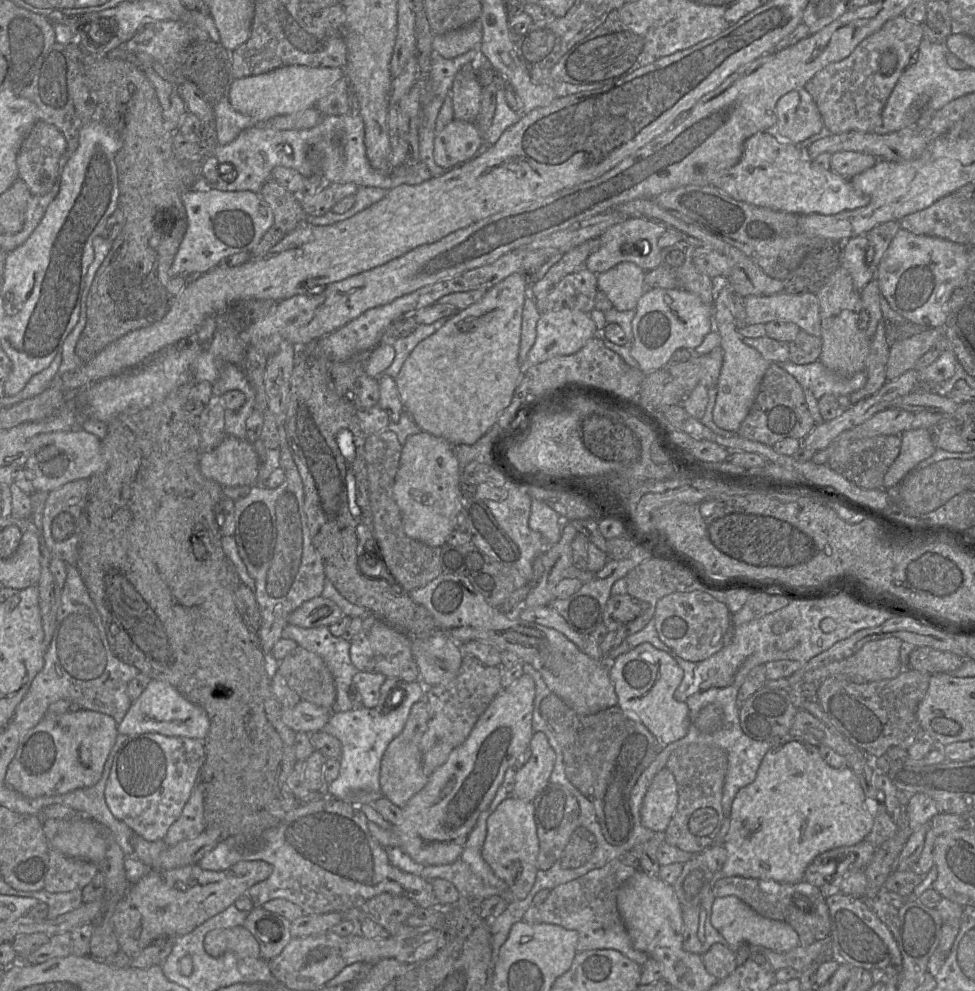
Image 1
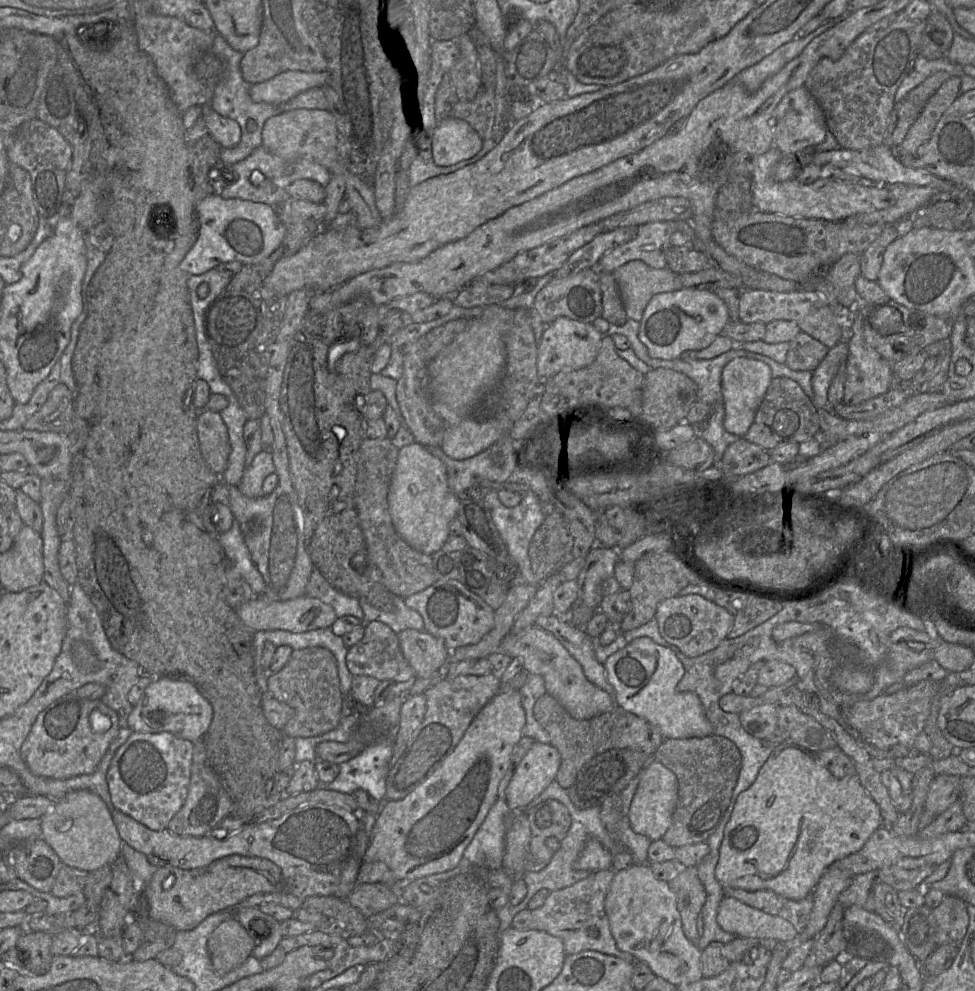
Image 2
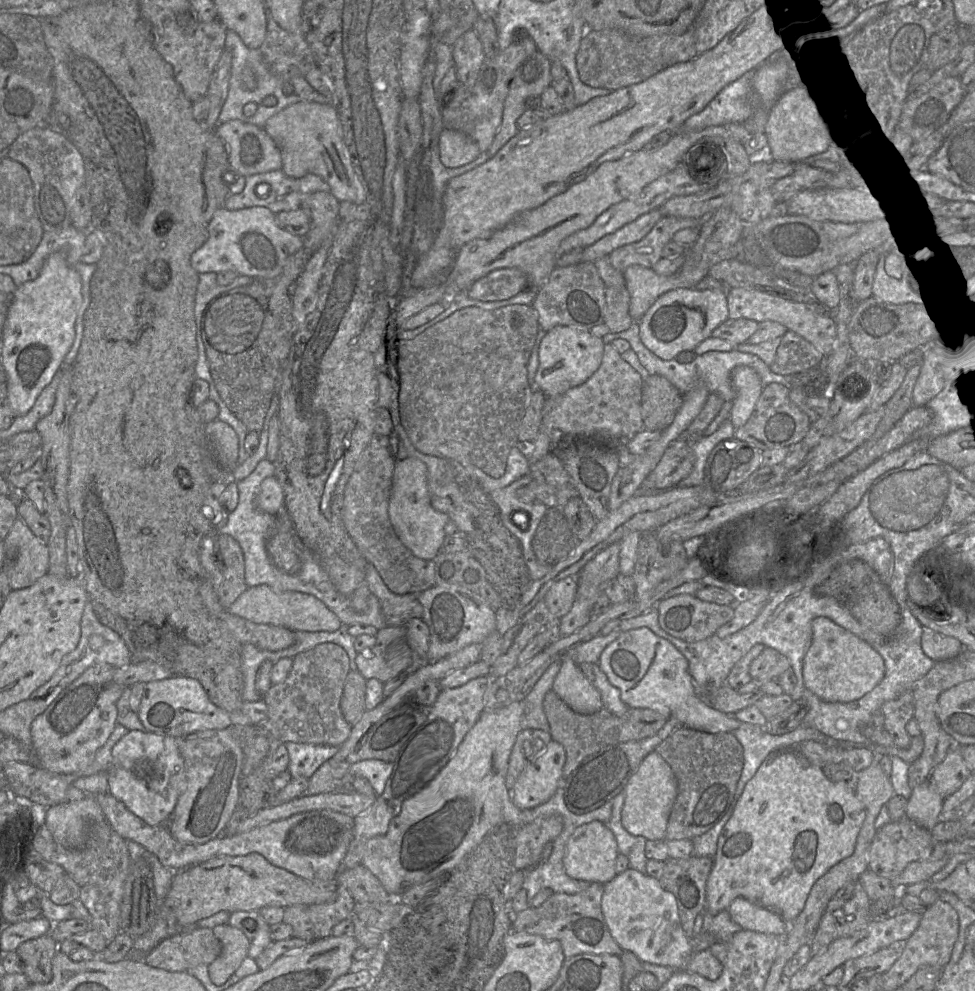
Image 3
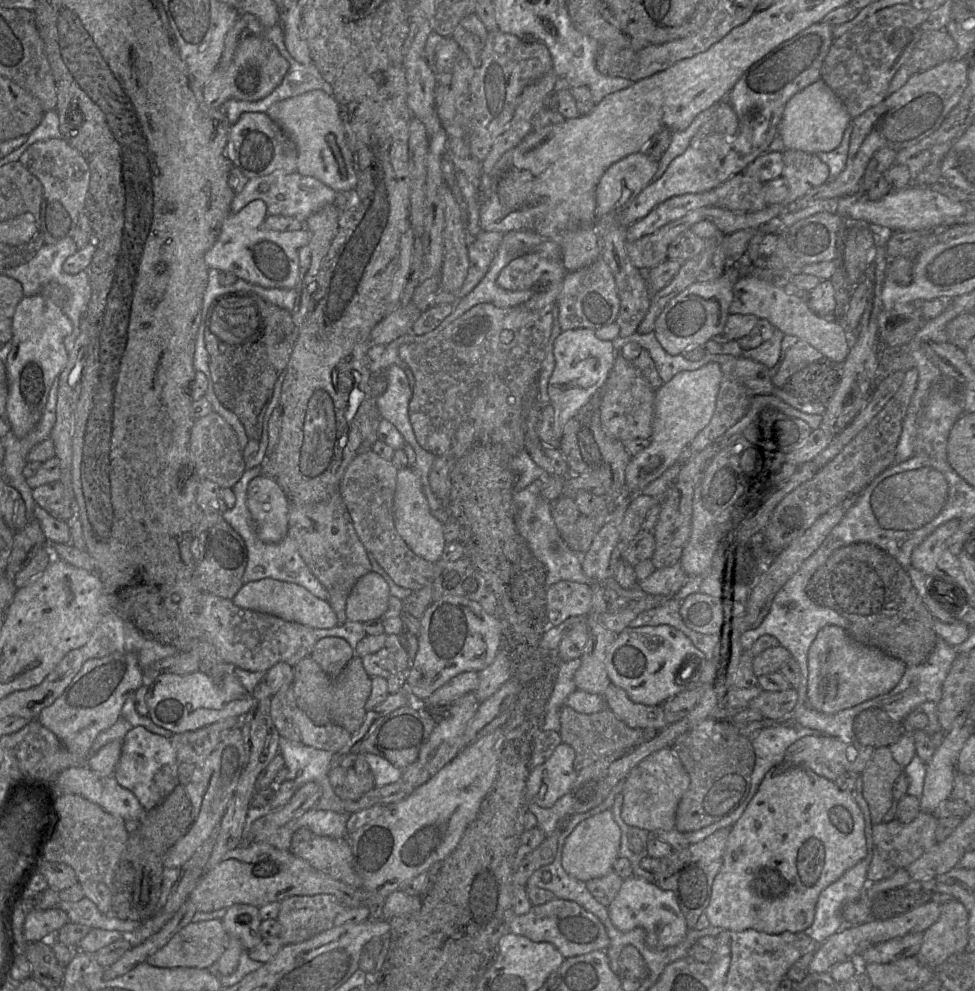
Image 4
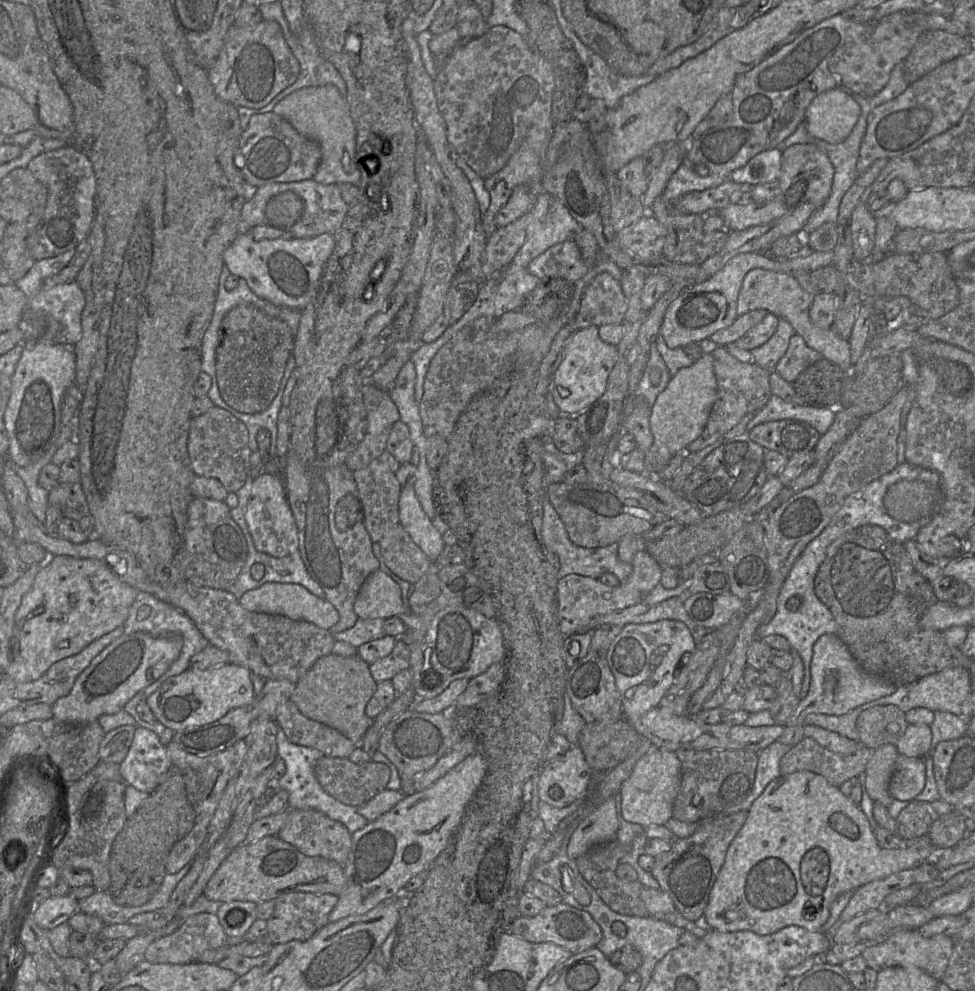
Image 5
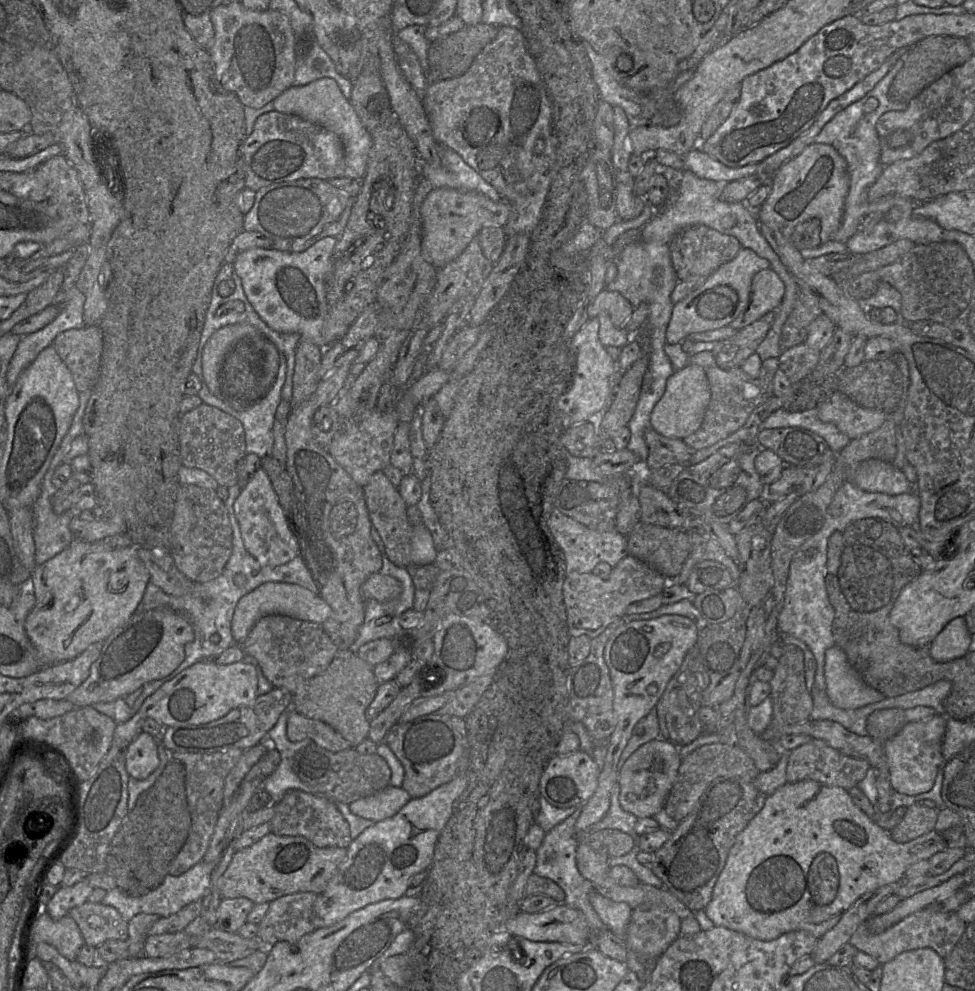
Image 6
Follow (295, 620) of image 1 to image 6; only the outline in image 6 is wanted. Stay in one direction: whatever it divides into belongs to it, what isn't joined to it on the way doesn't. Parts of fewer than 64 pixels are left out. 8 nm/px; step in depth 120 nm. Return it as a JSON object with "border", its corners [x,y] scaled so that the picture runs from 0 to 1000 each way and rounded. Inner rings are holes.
{"border":[[[273,587],[250,600],[243,608],[238,624],[238,641],[244,648],[250,647],[263,628],[271,622],[287,620],[303,625],[330,630],[339,620],[339,613],[327,600],[306,589]]]}

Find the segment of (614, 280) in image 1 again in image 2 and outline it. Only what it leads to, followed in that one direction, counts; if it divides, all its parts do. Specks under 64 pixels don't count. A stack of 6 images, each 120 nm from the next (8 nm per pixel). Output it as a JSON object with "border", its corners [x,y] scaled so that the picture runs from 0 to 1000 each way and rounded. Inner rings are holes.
{"border":[[[649,262],[628,274],[645,322],[656,325],[670,299],[701,291],[698,277]]]}

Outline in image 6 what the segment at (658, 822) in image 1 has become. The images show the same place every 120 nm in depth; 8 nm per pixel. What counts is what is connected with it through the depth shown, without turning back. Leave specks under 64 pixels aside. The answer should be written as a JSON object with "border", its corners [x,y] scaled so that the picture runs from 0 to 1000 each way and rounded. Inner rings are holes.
{"border":[[[676,744],[656,753],[634,779],[637,814],[653,825],[670,824],[681,814],[698,770],[696,754]]]}

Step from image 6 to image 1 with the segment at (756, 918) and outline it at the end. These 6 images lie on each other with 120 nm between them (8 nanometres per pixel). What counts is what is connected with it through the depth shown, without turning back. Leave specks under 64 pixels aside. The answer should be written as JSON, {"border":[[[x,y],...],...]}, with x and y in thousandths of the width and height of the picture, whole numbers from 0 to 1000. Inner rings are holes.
{"border":[[[807,741],[790,752],[777,775],[774,787],[760,795],[750,812],[749,832],[742,846],[741,853],[746,859],[746,867],[738,882],[742,885],[760,884],[782,888],[794,888],[800,891],[816,892],[824,888],[826,878],[830,872],[841,862],[864,854],[875,854],[888,846],[896,831],[896,818],[892,813],[885,795],[873,775],[854,775],[849,772],[841,762],[839,754],[831,751],[818,743]]]}

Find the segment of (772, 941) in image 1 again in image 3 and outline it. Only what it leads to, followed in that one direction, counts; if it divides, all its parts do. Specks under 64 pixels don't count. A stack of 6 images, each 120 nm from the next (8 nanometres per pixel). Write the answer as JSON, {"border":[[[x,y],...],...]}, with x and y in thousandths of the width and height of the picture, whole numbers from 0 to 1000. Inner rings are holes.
{"border":[[[756,905],[750,910],[747,921],[750,928],[761,937],[784,942],[804,943],[810,933],[797,919],[762,905]]]}

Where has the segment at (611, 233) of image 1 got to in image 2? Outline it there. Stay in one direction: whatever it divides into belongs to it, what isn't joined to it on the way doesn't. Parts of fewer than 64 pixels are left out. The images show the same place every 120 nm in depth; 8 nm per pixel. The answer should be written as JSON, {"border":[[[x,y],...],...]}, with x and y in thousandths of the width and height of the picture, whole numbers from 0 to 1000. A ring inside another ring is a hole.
{"border":[[[673,223],[654,228],[653,238],[629,252],[623,254],[614,263],[612,273],[628,275],[634,269],[649,262],[655,262],[663,265],[671,271],[680,271],[684,269],[683,256],[689,248],[687,238],[694,233],[690,223]]]}

